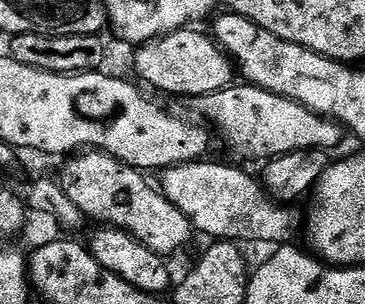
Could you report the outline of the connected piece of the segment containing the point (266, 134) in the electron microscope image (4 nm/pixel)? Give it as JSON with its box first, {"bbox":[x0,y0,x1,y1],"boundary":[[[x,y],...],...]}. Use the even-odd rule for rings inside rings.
{"bbox":[200,82,343,162],"boundary":[[[237,82],[228,88],[224,88],[221,92],[212,92],[210,96],[204,97],[200,104],[201,112],[206,116],[204,119],[206,121],[213,120],[214,125],[212,124],[212,127],[214,129],[217,127],[221,131],[226,146],[233,151],[234,158],[232,157],[232,159],[237,162],[245,162],[241,160],[268,162],[275,156],[291,154],[299,150],[309,150],[311,148],[334,150],[333,148],[337,148],[341,144],[343,129],[336,120],[329,120],[326,116],[315,114],[299,102],[288,100],[279,94],[271,94],[267,90],[256,88],[248,82]]]}

